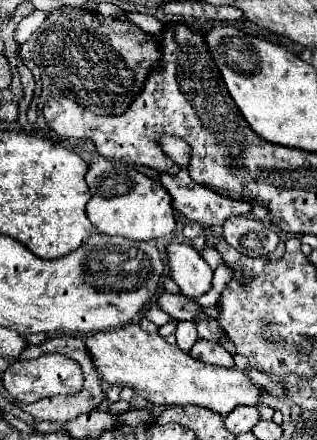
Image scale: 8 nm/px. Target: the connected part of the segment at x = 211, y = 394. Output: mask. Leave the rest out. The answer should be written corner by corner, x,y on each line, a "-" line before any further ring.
136,323
88,337
86,349
90,351
102,379
118,387
132,387
150,405
200,405
226,417
240,405
258,405
264,393
262,387
250,379
246,369
226,369
196,361
188,353
180,351
180,347
168,345
162,335
150,335

